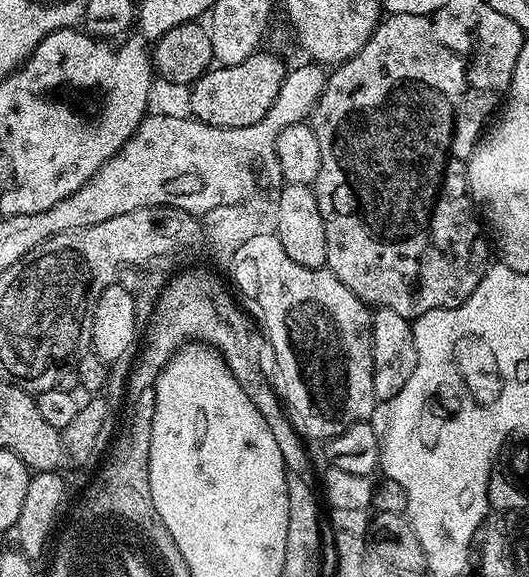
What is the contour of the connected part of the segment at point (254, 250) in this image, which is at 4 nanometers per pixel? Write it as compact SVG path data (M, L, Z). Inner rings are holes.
M259 234L258 237L250 238L239 250L235 251L233 259L228 261L227 268L233 275L232 287L241 291L241 296L246 300L247 311L254 321L259 322L260 327L265 327L263 331L264 339L267 341L268 347L273 347L273 352L277 355L279 363L285 367L285 392L283 388L283 402L289 413L289 421L292 422L294 428L301 433L306 441L318 440L324 442L333 436L343 434L343 430L347 430L352 424L357 424L361 420L369 420L373 415L373 312L370 305L351 294L351 290L347 290L347 286L343 286L343 282L339 282L339 278L335 278L335 274L329 271L328 267L308 269L307 266L301 266L294 261L283 250L283 243L276 234Z

